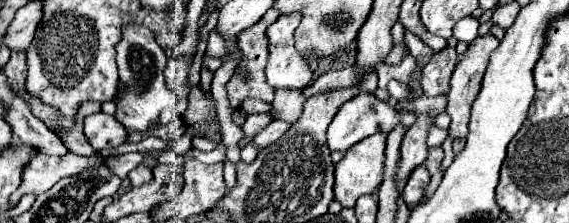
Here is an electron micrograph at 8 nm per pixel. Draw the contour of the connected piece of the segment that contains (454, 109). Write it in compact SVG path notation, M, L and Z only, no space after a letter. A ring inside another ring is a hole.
M491 33L477 37L465 57L459 61L459 65L453 71L451 77L451 91L449 91L449 105L447 105L447 115L451 117L451 127L449 135L453 139L463 139L467 137L467 127L469 127L469 113L471 113L471 103L479 93L489 53L499 45L499 39Z

